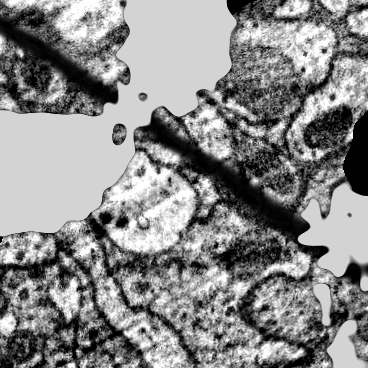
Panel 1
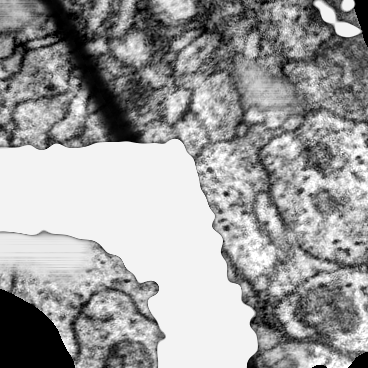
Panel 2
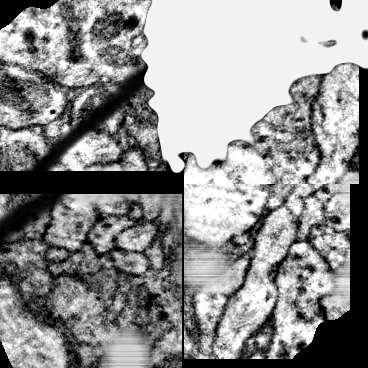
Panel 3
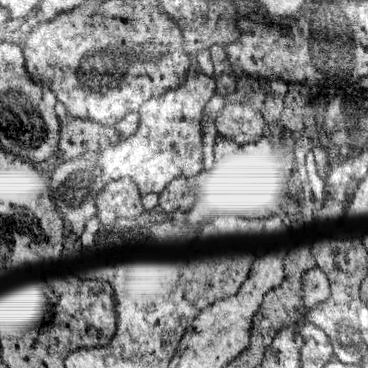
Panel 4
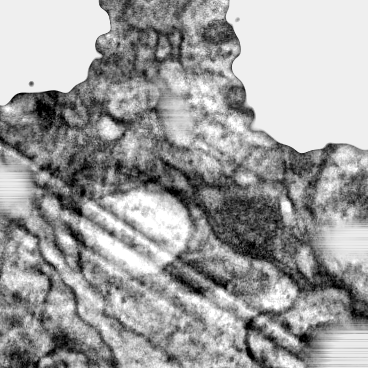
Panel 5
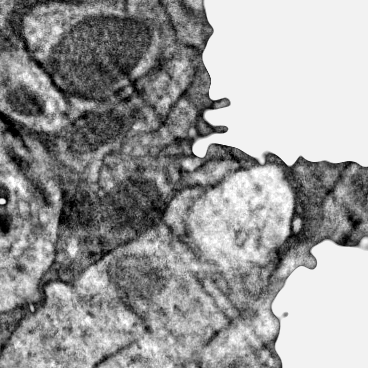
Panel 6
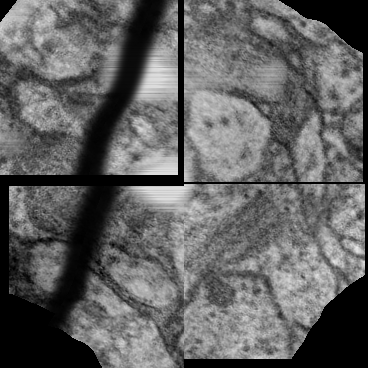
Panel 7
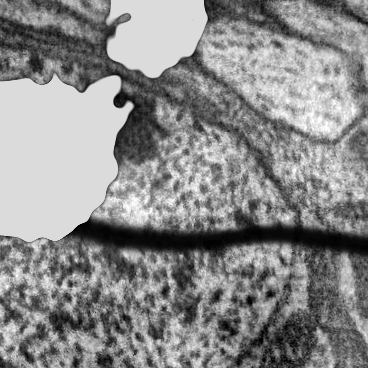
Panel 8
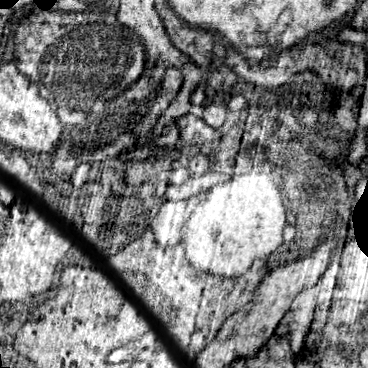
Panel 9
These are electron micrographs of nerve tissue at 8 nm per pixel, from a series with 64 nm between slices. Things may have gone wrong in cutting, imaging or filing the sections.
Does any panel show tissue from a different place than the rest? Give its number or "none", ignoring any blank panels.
8

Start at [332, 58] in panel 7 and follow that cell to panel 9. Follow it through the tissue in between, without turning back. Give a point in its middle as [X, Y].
[358, 272]

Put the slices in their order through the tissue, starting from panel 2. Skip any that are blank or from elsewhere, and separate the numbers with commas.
2, 5, 4, 3, 1, 6, 9, 7

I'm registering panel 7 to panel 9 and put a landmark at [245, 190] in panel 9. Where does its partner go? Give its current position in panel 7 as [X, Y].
[203, 114]

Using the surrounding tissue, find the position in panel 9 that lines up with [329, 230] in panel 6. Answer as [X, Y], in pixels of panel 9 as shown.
[323, 236]

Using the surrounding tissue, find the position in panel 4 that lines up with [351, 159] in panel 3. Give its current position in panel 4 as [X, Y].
[256, 320]

